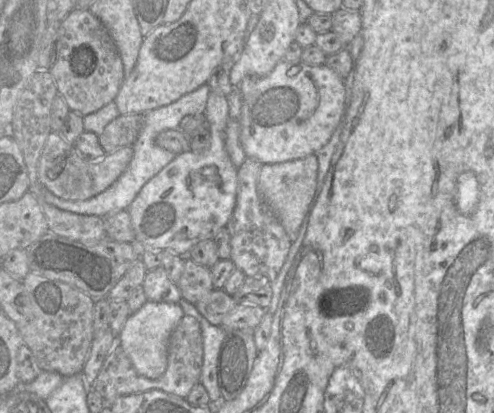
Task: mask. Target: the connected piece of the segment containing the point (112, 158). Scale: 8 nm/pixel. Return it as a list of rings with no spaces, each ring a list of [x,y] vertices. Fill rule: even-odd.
[[[51,131],[42,150],[38,175],[42,186],[65,200],[86,200],[106,190],[124,172],[133,157],[132,146],[124,146],[105,154],[101,159],[88,161],[67,142],[59,132]]]

